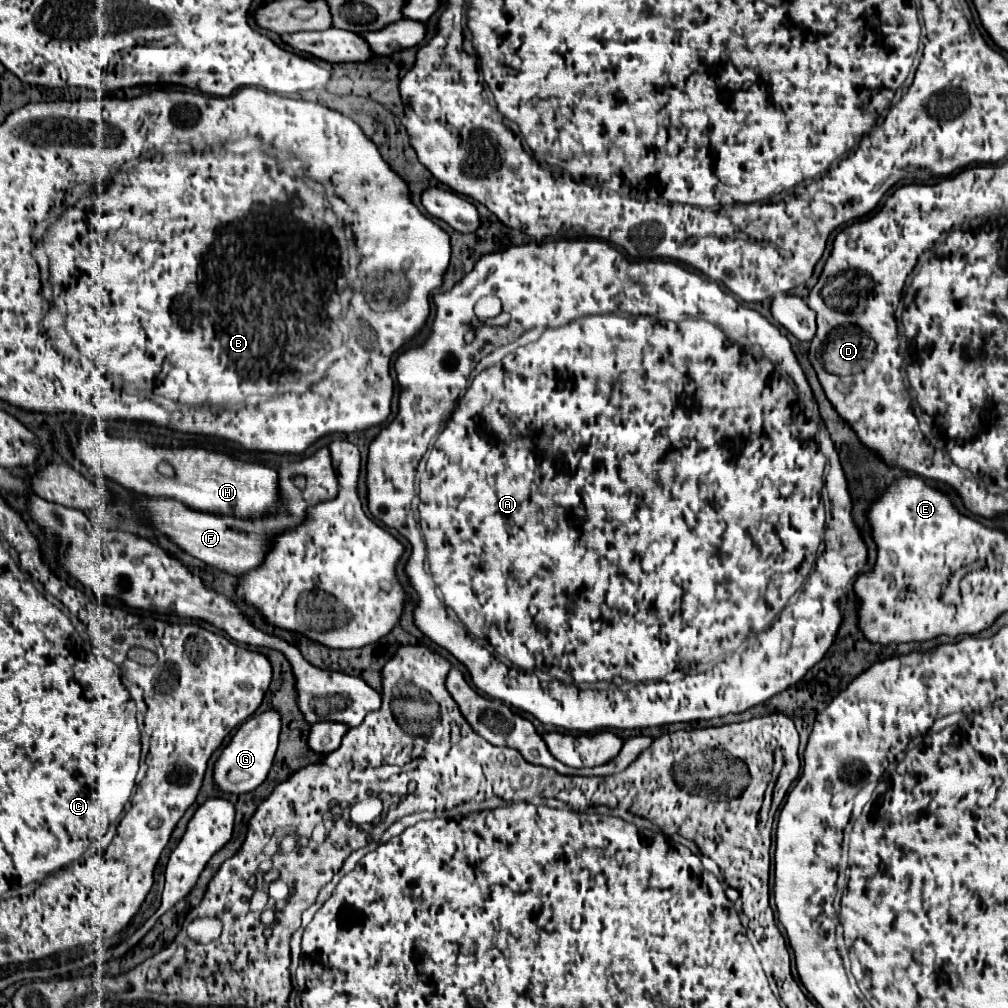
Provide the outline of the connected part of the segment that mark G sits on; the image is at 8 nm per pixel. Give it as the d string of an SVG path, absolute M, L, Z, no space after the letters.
M268 708L266 712L248 718L236 730L236 734L232 736L232 742L224 748L220 760L216 762L214 782L220 786L220 790L230 792L230 794L244 794L244 792L252 792L256 786L260 786L272 768L280 730L282 730L282 720L280 720L280 712L276 712L276 708Z

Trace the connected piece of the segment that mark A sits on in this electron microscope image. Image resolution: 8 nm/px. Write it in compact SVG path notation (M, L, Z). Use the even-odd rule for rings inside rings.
M547 238L546 242L531 241L524 246L510 246L508 250L486 254L480 258L474 270L462 278L458 286L454 286L450 292L436 294L434 304L436 318L426 344L402 352L396 360L396 374L400 382L398 414L370 444L366 464L368 506L374 518L382 520L386 526L396 528L408 540L412 538L412 556L406 564L406 572L420 598L418 608L414 610L414 622L432 642L446 648L468 668L476 688L494 700L502 700L518 710L532 714L542 724L570 732L650 728L700 718L710 720L730 712L744 712L796 684L816 662L822 660L840 626L838 600L844 596L846 588L852 586L856 574L860 574L866 564L866 548L862 548L866 544L862 542L860 532L852 522L852 500L840 462L831 458L829 472L826 478L822 476L826 458L818 450L818 426L812 418L806 418L806 410L800 400L800 392L808 390L808 382L792 352L791 343L776 326L772 326L756 310L738 304L716 282L700 274L688 272L674 262L630 260L616 248L608 246L608 242L591 239ZM488 294L500 300L508 300L508 328L486 330L490 336L504 340L487 340L478 331L474 340L468 343L464 336L470 330L470 322L474 318L474 304L478 298ZM512 340L536 342L510 352L508 342ZM504 346L506 354L501 354L502 360L470 380L478 360L486 352ZM434 436L436 442L418 486L418 530L412 510L412 500L416 496L416 466ZM504 472L504 480L490 482L492 476L500 476ZM824 480L832 506L830 522L826 522L826 512L820 498ZM822 538L834 542L824 542L824 552L816 556ZM427 554L432 576L425 568ZM434 584L442 590L444 602L438 600ZM794 594L796 602L790 600ZM446 606L454 608L460 622L448 618Z

